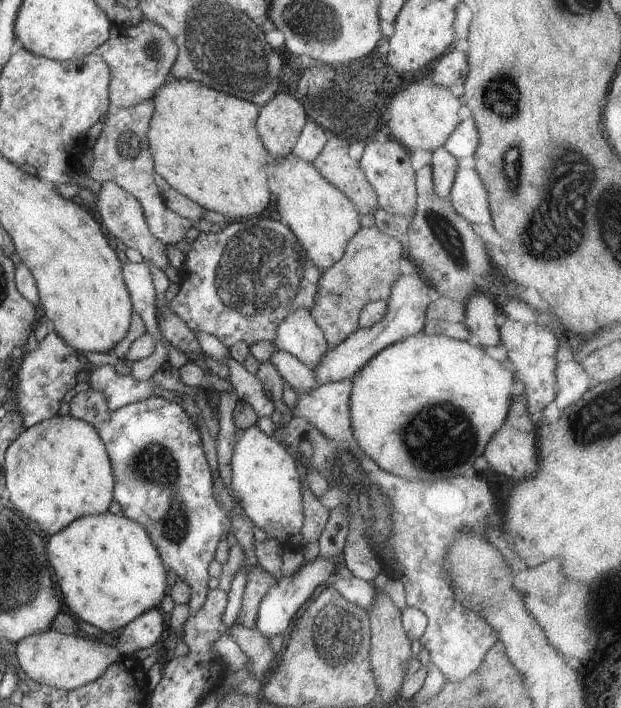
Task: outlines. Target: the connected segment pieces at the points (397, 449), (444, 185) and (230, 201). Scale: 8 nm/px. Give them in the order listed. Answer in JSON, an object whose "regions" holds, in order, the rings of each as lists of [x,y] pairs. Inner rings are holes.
{"regions":[[[[420,331],[414,336],[406,337],[406,340],[398,341],[381,350],[368,361],[368,364],[361,368],[352,379],[352,392],[350,395],[350,420],[352,432],[360,450],[374,460],[382,470],[396,476],[402,476],[410,480],[428,480],[438,482],[454,476],[466,474],[466,470],[472,468],[476,458],[483,455],[485,446],[492,440],[492,437],[504,424],[512,401],[514,399],[511,390],[514,376],[511,371],[502,368],[502,364],[496,359],[488,356],[485,349],[474,346],[468,341],[459,341],[444,335],[427,335]]],[[[444,147],[437,148],[432,154],[434,190],[440,198],[447,200],[456,178],[458,160]]],[[[170,80],[156,90],[154,114],[148,130],[148,142],[152,152],[154,168],[170,186],[205,210],[220,212],[228,218],[246,219],[264,212],[274,196],[268,188],[272,154],[260,140],[256,124],[259,106],[237,96],[232,96],[200,82]]]]}

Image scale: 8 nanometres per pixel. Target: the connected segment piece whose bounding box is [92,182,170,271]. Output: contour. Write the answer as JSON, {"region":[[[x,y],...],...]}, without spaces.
{"region":[[[104,182],[104,184],[101,184],[101,190],[97,193],[97,199],[98,201],[92,210],[100,214],[100,220],[102,220],[104,228],[112,236],[122,240],[128,249],[138,250],[144,260],[149,261],[154,267],[164,271],[164,268],[170,266],[167,246],[151,233],[140,203],[130,192],[120,188],[114,182]]]}

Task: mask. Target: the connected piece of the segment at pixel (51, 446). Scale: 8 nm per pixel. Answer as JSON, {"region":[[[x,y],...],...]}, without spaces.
{"region":[[[56,415],[25,428],[24,432],[6,449],[4,476],[12,508],[22,512],[24,518],[33,520],[48,536],[60,532],[71,522],[83,516],[108,512],[108,507],[114,499],[116,482],[112,463],[102,438],[91,424],[70,415]]]}

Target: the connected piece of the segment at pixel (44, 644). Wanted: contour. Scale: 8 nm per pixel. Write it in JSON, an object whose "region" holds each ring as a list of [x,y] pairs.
{"region":[[[54,629],[20,640],[15,644],[13,653],[20,668],[30,680],[64,690],[74,690],[88,682],[98,680],[98,676],[102,676],[108,670],[108,666],[118,662],[122,656],[117,646],[84,636],[67,635]]]}

